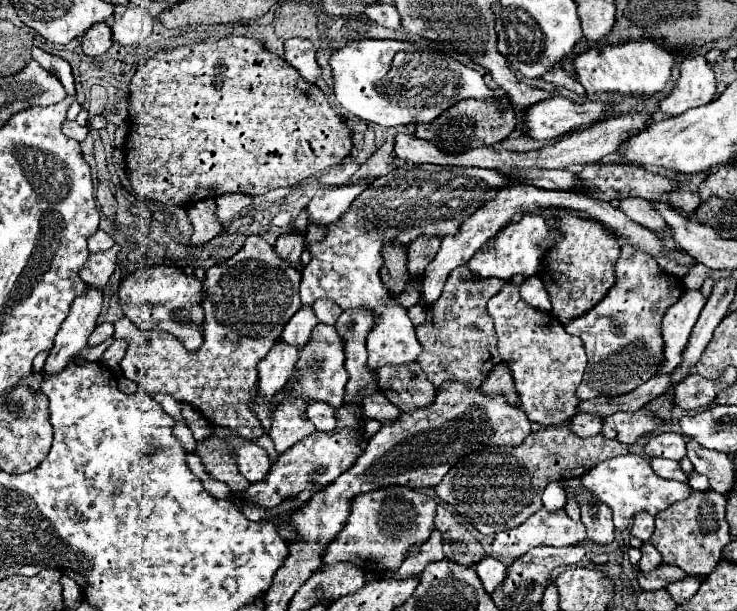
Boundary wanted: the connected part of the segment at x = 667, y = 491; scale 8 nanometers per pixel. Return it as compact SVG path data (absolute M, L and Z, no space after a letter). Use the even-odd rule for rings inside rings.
M638 454L616 456L616 458L610 458L606 462L594 466L588 474L584 474L580 478L580 484L582 484L584 490L592 492L594 498L598 498L608 508L612 508L612 512L614 512L614 526L620 532L628 528L630 518L634 518L636 514L648 512L648 514L654 516L660 510L666 510L670 504L674 504L678 500L686 500L694 492L690 488L690 484L686 484L686 482L660 478L652 470L648 460L644 456L638 456Z

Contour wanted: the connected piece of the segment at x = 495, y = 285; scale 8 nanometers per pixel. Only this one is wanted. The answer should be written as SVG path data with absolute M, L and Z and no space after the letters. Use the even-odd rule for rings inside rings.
M458 266L448 276L440 298L428 306L424 324L416 328L418 340L424 348L416 362L434 386L442 386L446 380L480 386L492 368L502 361L496 348L494 324L486 312L486 302L498 294L504 284L506 282L500 278L478 278L472 270L468 270L468 266Z

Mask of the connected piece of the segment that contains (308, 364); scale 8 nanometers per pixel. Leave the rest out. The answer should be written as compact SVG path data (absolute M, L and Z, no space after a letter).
M318 324L312 330L312 336L308 340L308 344L300 350L300 358L296 364L296 372L298 372L298 382L294 384L292 392L286 396L300 396L300 398L308 398L308 400L322 400L332 404L334 408L342 406L342 398L344 398L344 388L348 382L348 372L344 368L344 340L340 338L340 334L336 332L334 326L328 324Z

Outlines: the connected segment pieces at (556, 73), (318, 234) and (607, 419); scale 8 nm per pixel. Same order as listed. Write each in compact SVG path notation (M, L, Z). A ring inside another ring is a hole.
M554 66L554 70L546 72L542 78L544 78L546 82L556 84L556 86L564 86L564 88L576 92L578 96L584 96L584 88L582 88L582 84L580 84L576 78L568 76L568 74L562 70L562 66Z
M308 226L306 230L306 242L314 244L314 242L322 242L326 238L326 228L322 226Z
M638 410L634 414L616 412L602 418L602 434L624 444L638 442L642 434L654 432L658 426L662 426L662 420L646 410Z

